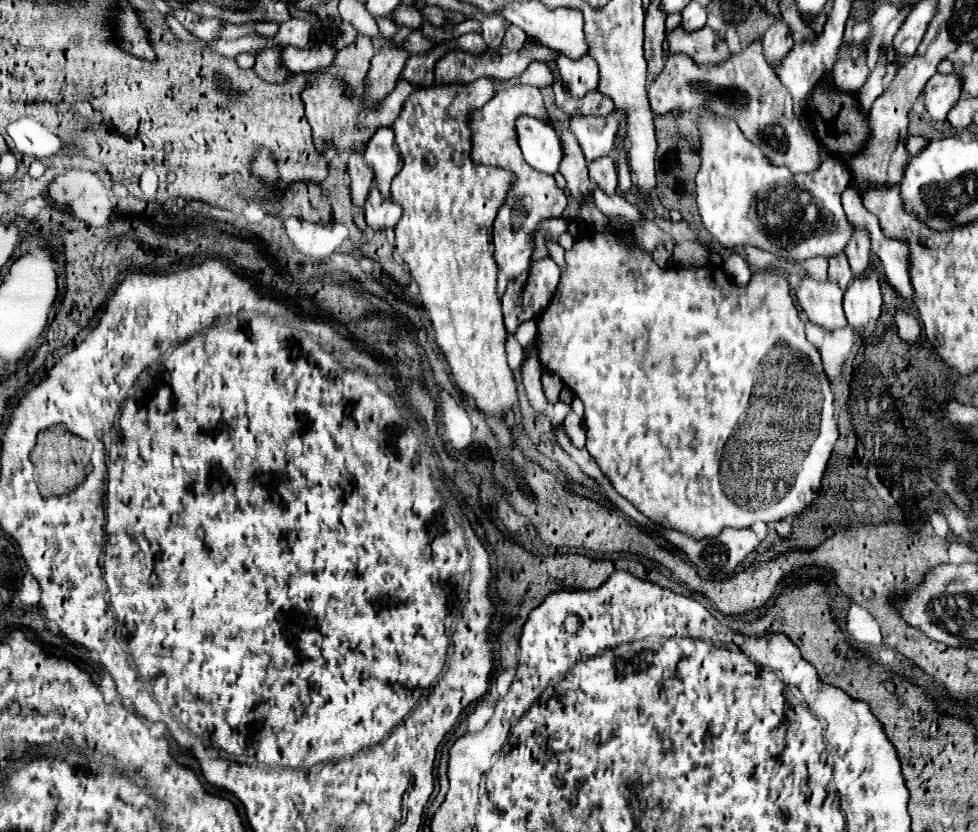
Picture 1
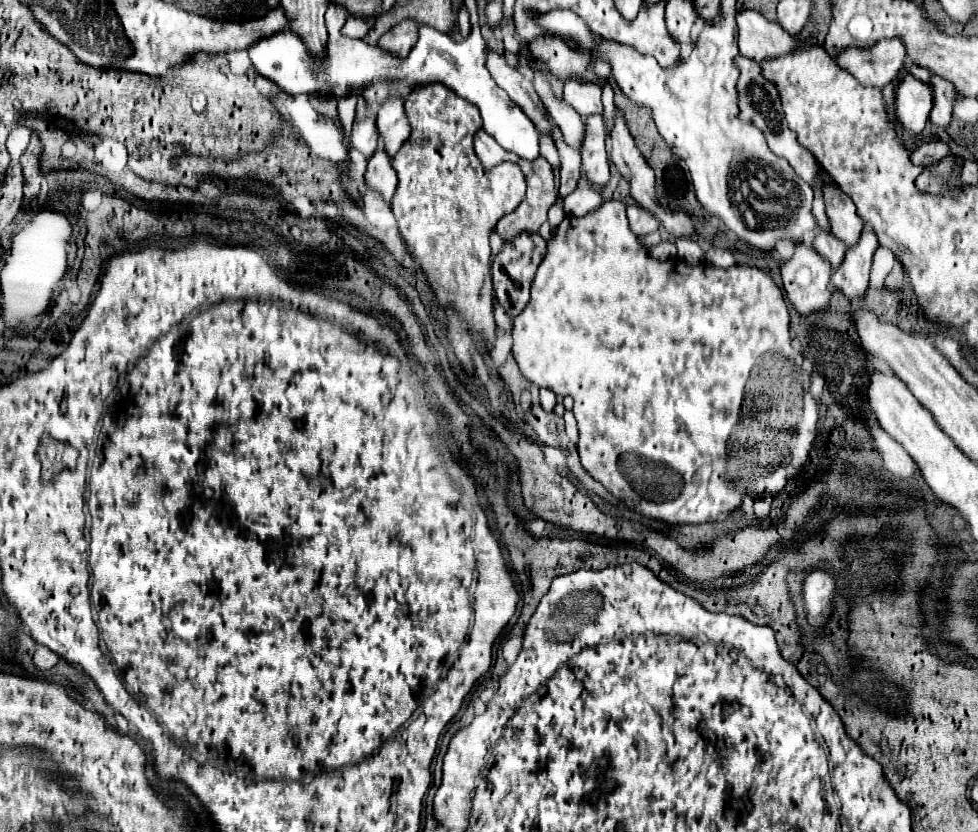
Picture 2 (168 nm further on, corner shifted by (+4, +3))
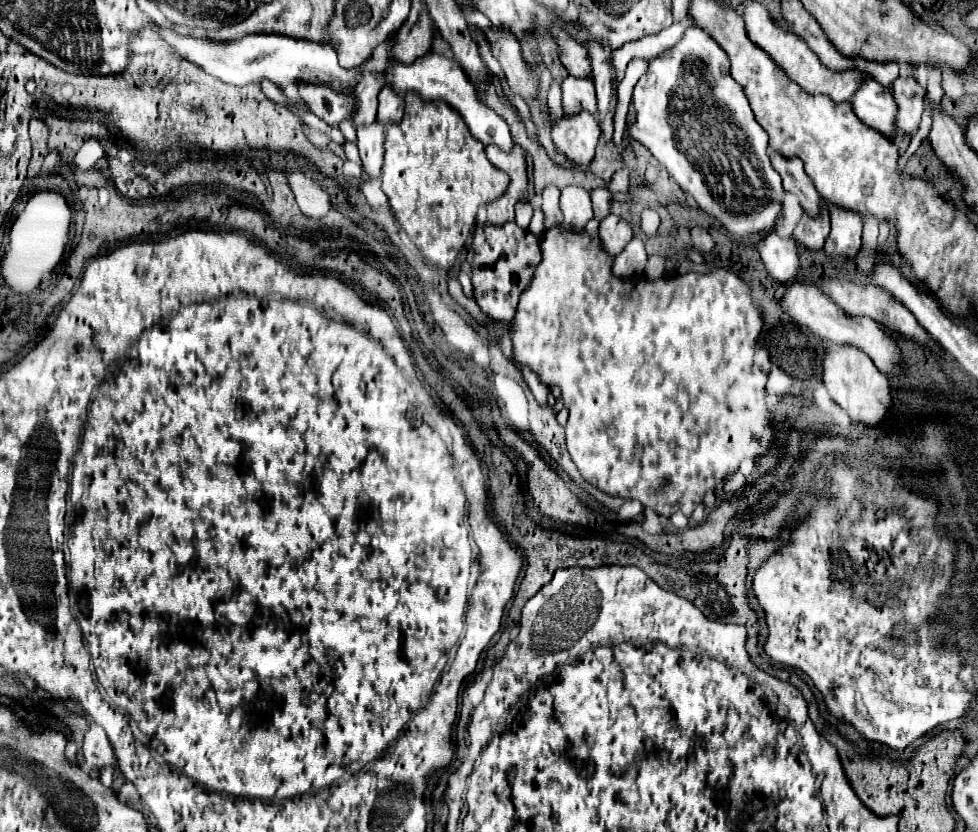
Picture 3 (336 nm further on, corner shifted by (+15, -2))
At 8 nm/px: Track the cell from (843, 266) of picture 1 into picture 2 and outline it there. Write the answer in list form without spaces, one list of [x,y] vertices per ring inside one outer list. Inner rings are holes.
[[[823,229],[817,231],[817,235],[813,239],[813,247],[817,253],[821,253],[831,263],[831,267],[839,265],[839,261],[843,261],[843,253],[847,251],[847,247],[841,239],[837,239],[831,231],[823,231]]]

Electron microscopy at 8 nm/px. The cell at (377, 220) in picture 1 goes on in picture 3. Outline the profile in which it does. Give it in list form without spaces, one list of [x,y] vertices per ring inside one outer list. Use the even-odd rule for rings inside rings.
[[[374,122],[370,126],[362,126],[356,130],[358,134],[358,150],[362,158],[362,168],[368,174],[368,178],[376,180],[380,178],[380,168],[382,168],[382,154],[384,154],[384,128],[382,124]]]

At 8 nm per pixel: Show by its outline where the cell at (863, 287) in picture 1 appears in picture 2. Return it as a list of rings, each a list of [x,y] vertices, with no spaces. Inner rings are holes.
[[[863,227],[857,245],[849,247],[845,251],[843,263],[837,269],[833,269],[831,285],[835,289],[843,291],[849,299],[855,295],[863,295],[869,285],[871,259],[873,259],[873,253],[877,247],[879,247],[879,241],[877,241],[877,235],[873,233],[873,229]]]

